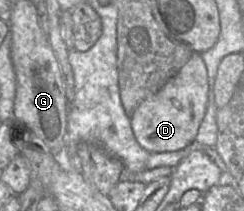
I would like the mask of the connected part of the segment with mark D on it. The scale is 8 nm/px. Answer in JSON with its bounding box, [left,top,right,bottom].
[131,54,210,153]

